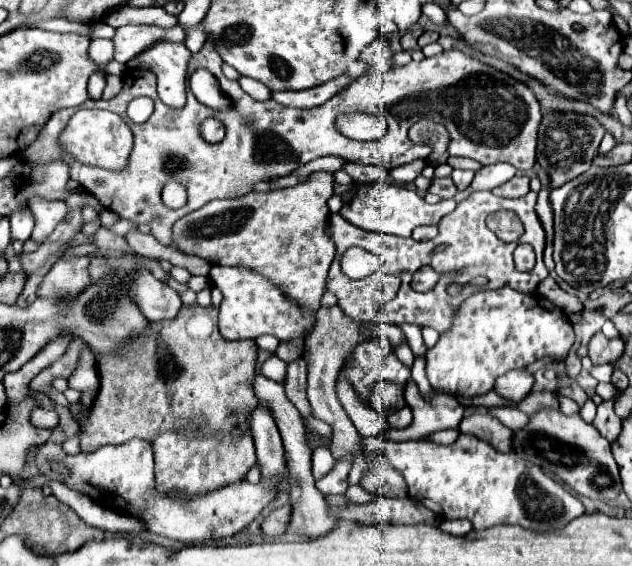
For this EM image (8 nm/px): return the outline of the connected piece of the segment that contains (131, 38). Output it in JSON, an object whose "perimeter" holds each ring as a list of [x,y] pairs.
{"perimeter":[[[177,23],[175,27],[161,29],[155,25],[127,25],[119,27],[117,35],[113,39],[115,43],[115,59],[119,63],[129,63],[139,53],[147,51],[159,41],[173,41],[173,43],[185,43],[185,29]]]}

